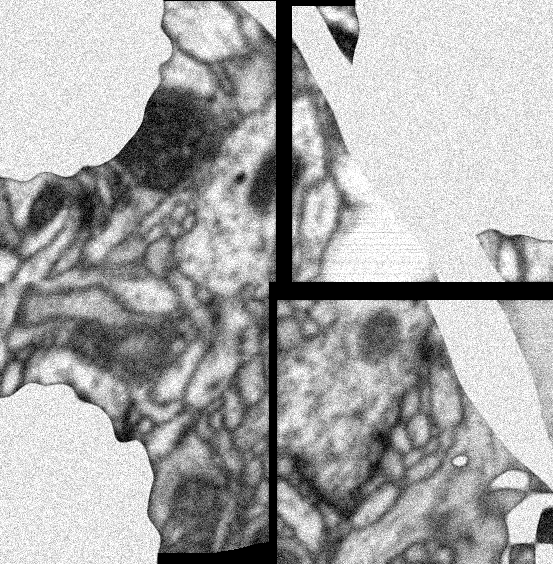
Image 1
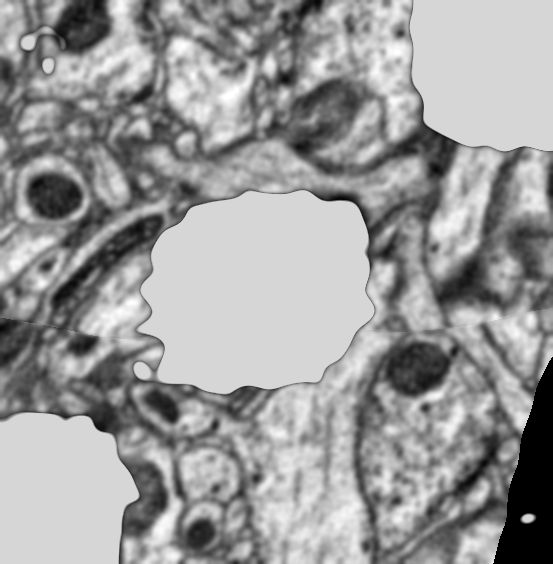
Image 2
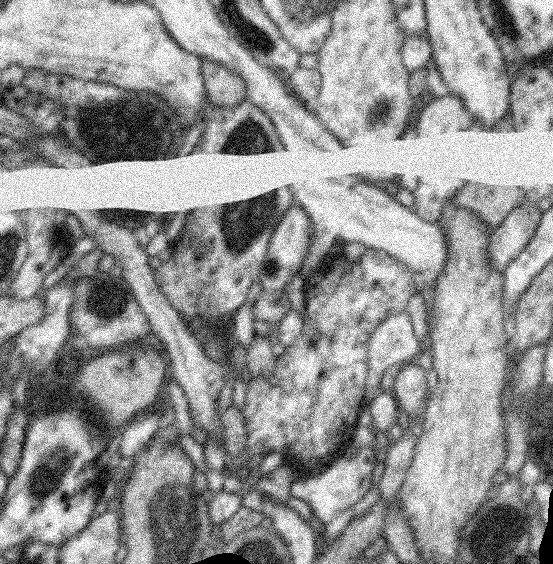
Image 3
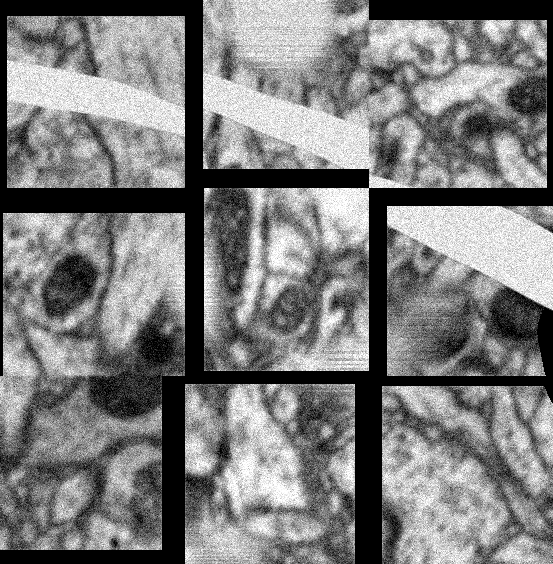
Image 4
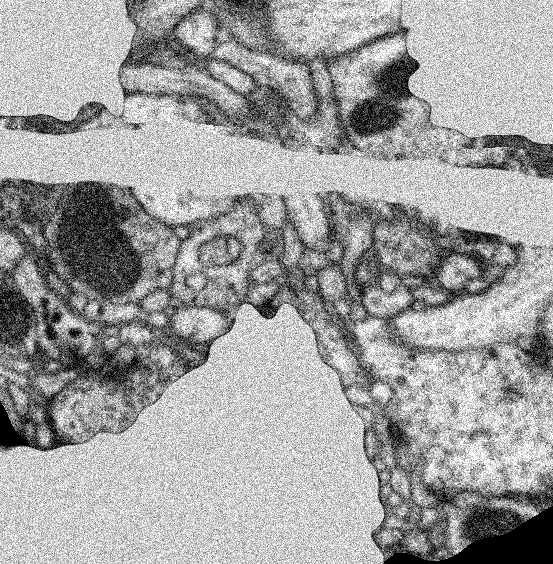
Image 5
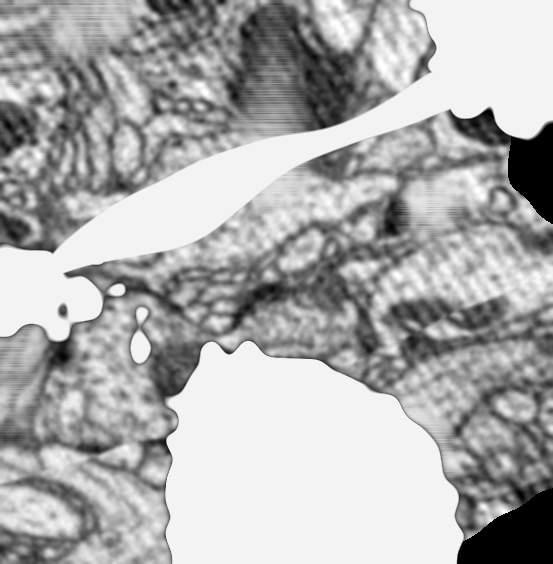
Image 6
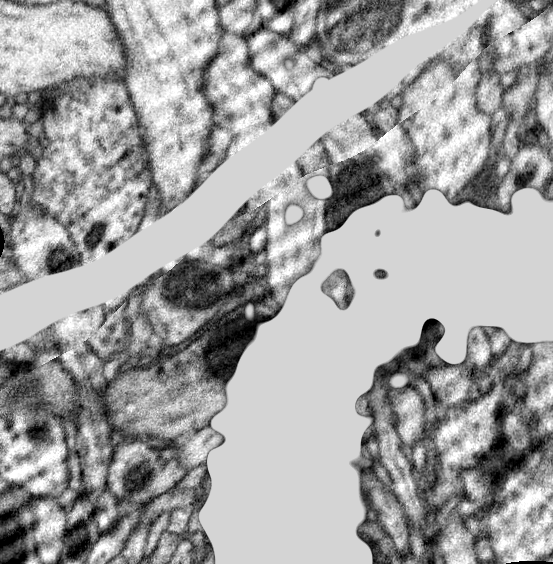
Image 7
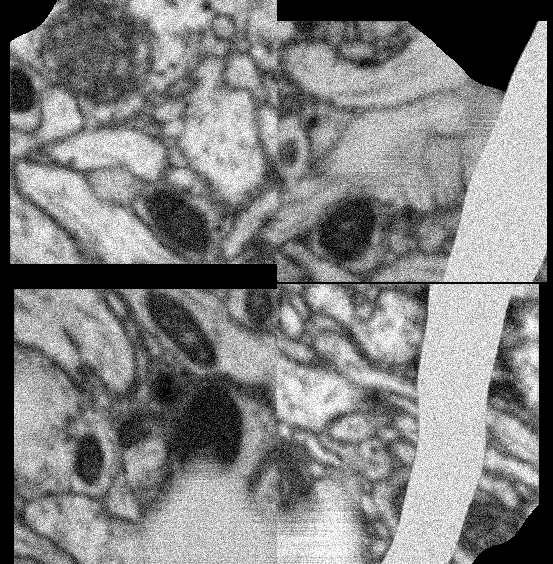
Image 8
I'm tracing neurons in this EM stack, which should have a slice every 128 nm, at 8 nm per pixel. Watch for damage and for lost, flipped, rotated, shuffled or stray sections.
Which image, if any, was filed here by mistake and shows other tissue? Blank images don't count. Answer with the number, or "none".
5

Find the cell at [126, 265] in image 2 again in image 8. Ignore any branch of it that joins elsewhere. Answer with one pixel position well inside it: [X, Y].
[221, 137]

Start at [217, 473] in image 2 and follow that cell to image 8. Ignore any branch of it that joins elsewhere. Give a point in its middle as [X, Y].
[62, 121]

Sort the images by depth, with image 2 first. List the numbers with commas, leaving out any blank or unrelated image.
2, 4, 8, 7, 3, 1, 6

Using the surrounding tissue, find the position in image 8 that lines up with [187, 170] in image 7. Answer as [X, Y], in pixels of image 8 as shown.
[97, 324]

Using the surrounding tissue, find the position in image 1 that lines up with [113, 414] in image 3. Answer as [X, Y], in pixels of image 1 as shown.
[121, 388]

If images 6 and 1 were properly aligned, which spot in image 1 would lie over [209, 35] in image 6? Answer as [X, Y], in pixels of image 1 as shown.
[103, 172]

